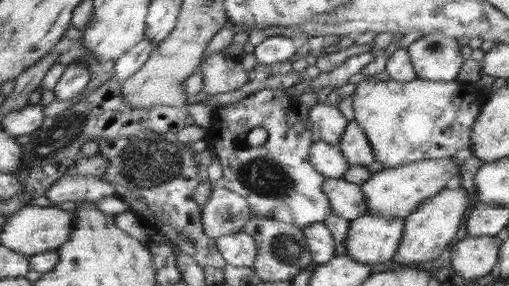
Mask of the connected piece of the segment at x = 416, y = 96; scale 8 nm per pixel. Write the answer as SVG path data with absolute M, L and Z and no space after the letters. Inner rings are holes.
M373 77L359 82L349 96L353 120L367 136L373 161L378 161L381 169L449 157L457 149L469 148L471 125L486 99L486 94L481 93L473 82L459 84L417 77L406 83L381 82Z

